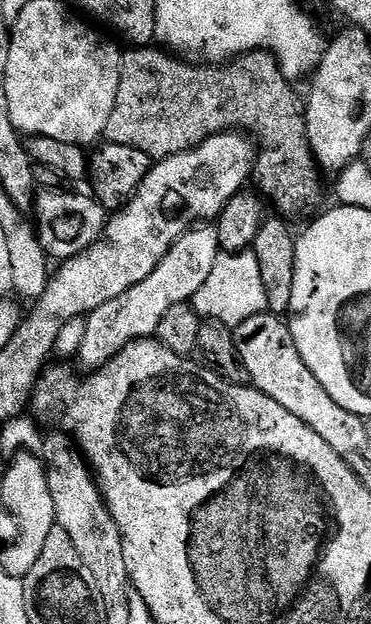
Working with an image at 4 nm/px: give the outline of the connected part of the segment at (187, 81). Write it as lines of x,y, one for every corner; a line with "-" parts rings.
129,48
121,55
121,79
115,108
107,121
105,142
139,148
151,160
169,158
193,150
203,140
226,132
248,132
255,139
257,161
253,163
252,185
262,199
286,220
312,220
322,213
325,182
313,157
305,127
305,98
297,95
294,83
281,71
277,57
266,50
241,54
224,64
194,64
161,48

